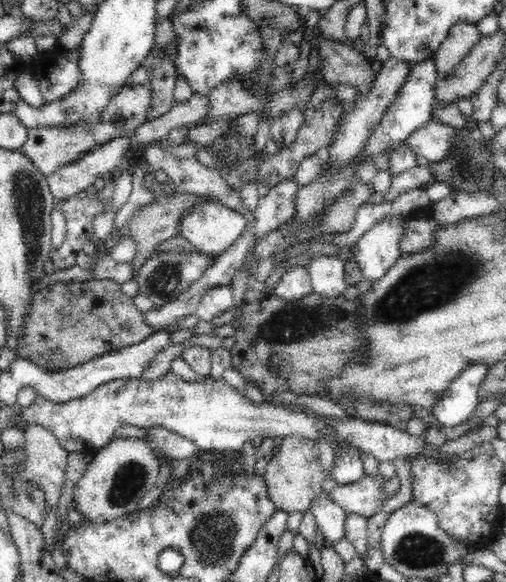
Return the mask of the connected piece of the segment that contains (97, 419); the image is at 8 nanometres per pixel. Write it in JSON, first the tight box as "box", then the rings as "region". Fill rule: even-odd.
{"box":[20,370,458,473],"region":[[[170,370],[154,383],[142,381],[139,377],[112,380],[98,386],[93,392],[68,402],[54,403],[37,396],[29,407],[23,408],[20,415],[27,425],[38,424],[49,430],[68,452],[94,452],[106,446],[120,426],[138,426],[143,429],[164,427],[174,431],[191,440],[200,451],[242,450],[248,440],[253,442],[257,436],[274,439],[277,436],[284,438],[297,434],[314,442],[321,440],[324,435],[327,442],[333,445],[334,452],[336,449],[356,449],[360,455],[372,454],[378,462],[388,461],[393,464],[396,458],[402,458],[407,461],[408,468],[416,459],[438,461],[438,467],[444,473],[453,469],[453,462],[458,456],[435,457],[426,453],[423,445],[427,442],[421,436],[410,435],[406,429],[400,430],[389,424],[368,422],[352,416],[339,419],[318,414],[318,417],[312,417],[301,410],[301,407],[296,403],[284,406],[281,402],[267,400],[255,406],[224,379],[218,381],[207,377],[199,378],[196,383],[188,383]],[[296,405],[299,409],[295,409]]]}

